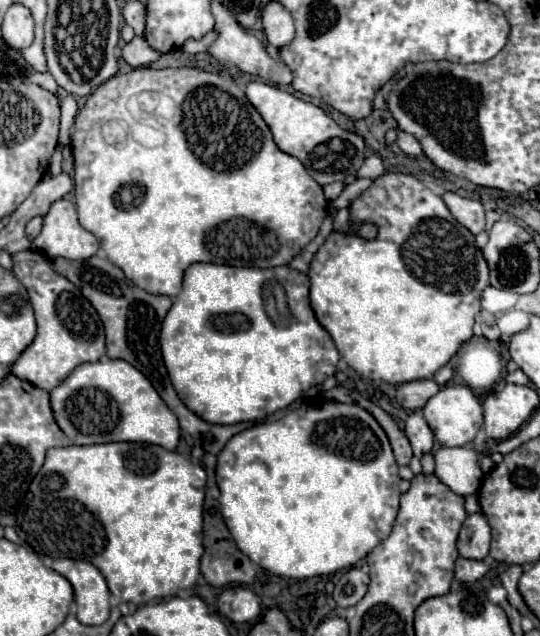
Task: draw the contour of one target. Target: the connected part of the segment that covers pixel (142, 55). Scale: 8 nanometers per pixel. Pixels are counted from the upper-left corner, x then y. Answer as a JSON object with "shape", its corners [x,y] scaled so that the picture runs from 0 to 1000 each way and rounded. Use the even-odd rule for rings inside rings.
{"shape":[[[256,57],[226,75],[226,91],[230,91],[244,107],[274,104],[274,101],[285,97],[293,88],[296,88],[296,82],[281,79],[281,75],[274,72],[274,66],[270,66],[267,60],[256,60]]]}

